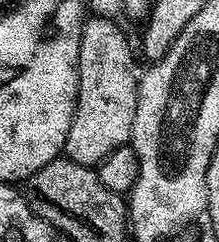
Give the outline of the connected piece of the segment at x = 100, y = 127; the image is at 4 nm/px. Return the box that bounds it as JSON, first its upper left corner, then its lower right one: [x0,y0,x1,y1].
[63,17,140,167]

